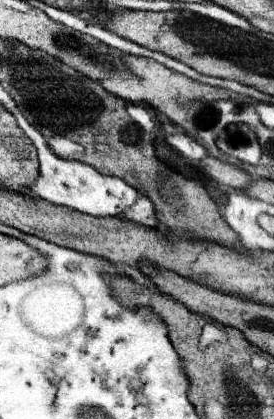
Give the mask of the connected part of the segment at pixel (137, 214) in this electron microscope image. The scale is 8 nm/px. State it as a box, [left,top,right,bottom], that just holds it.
[120,197,158,227]

